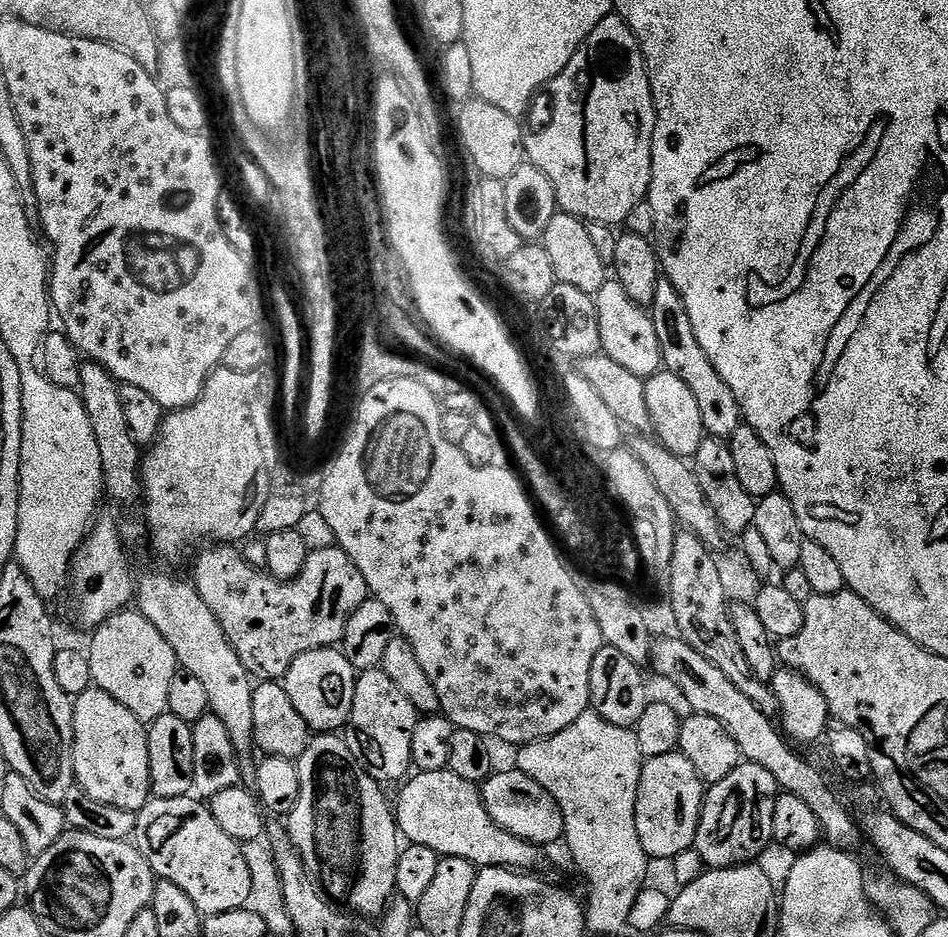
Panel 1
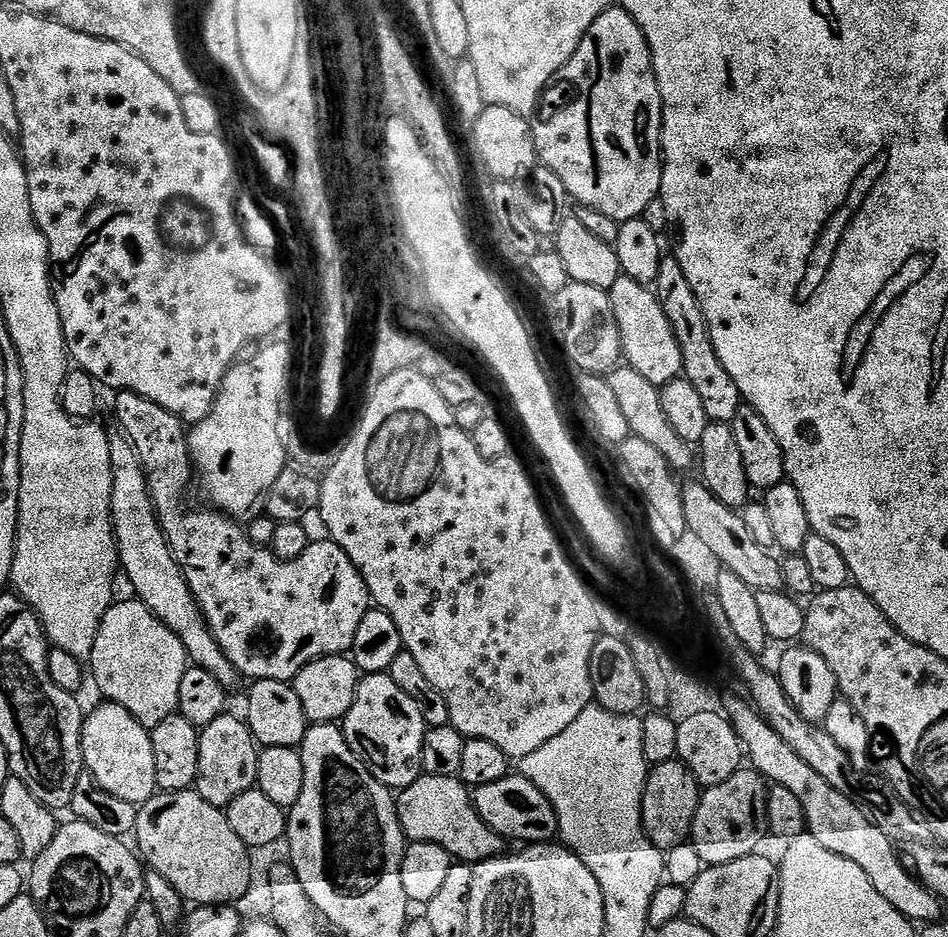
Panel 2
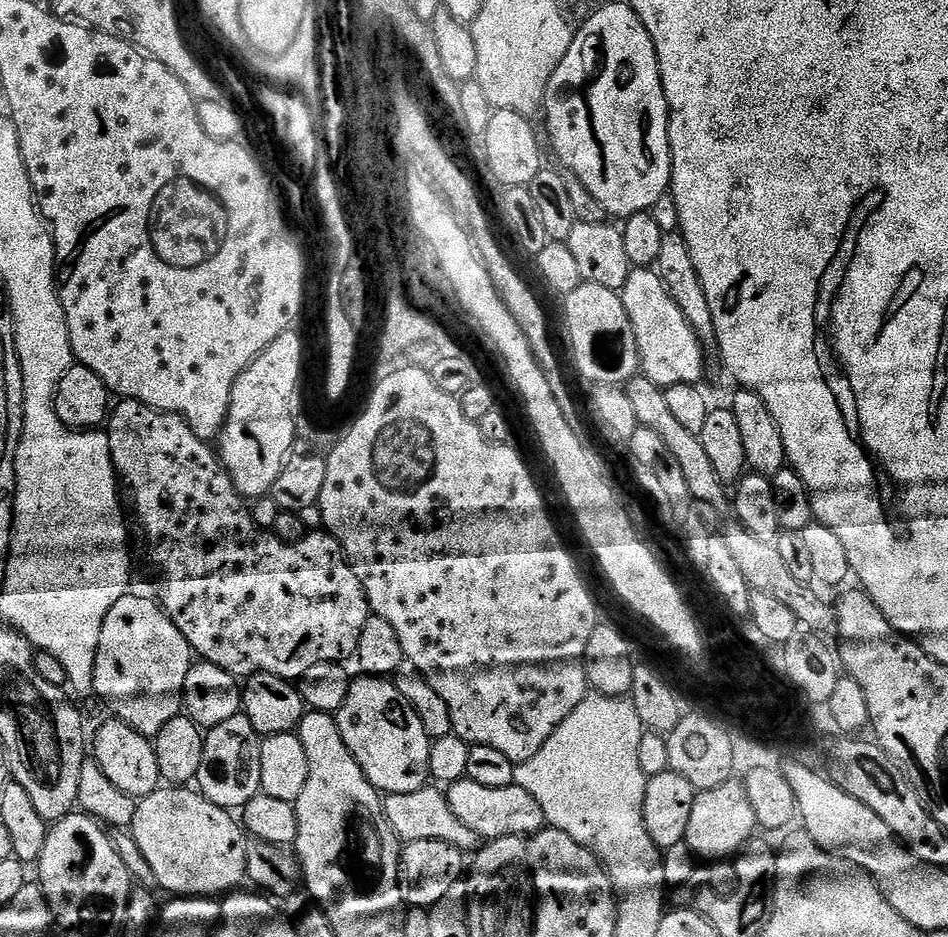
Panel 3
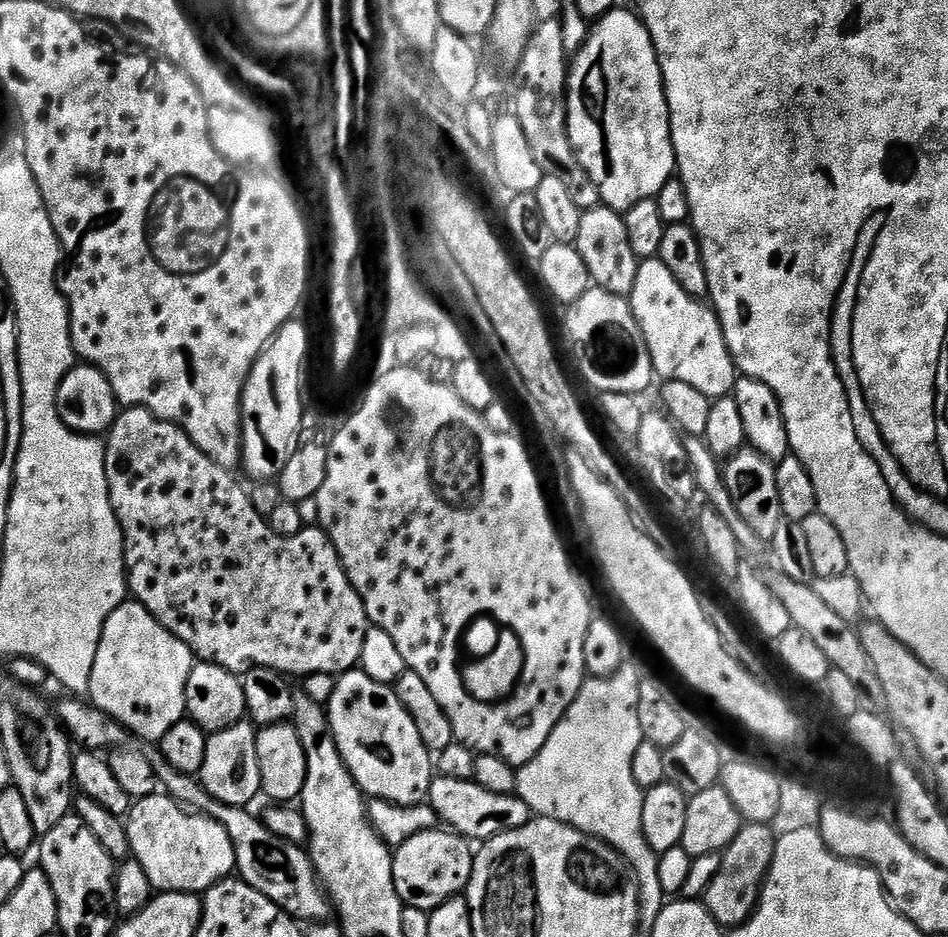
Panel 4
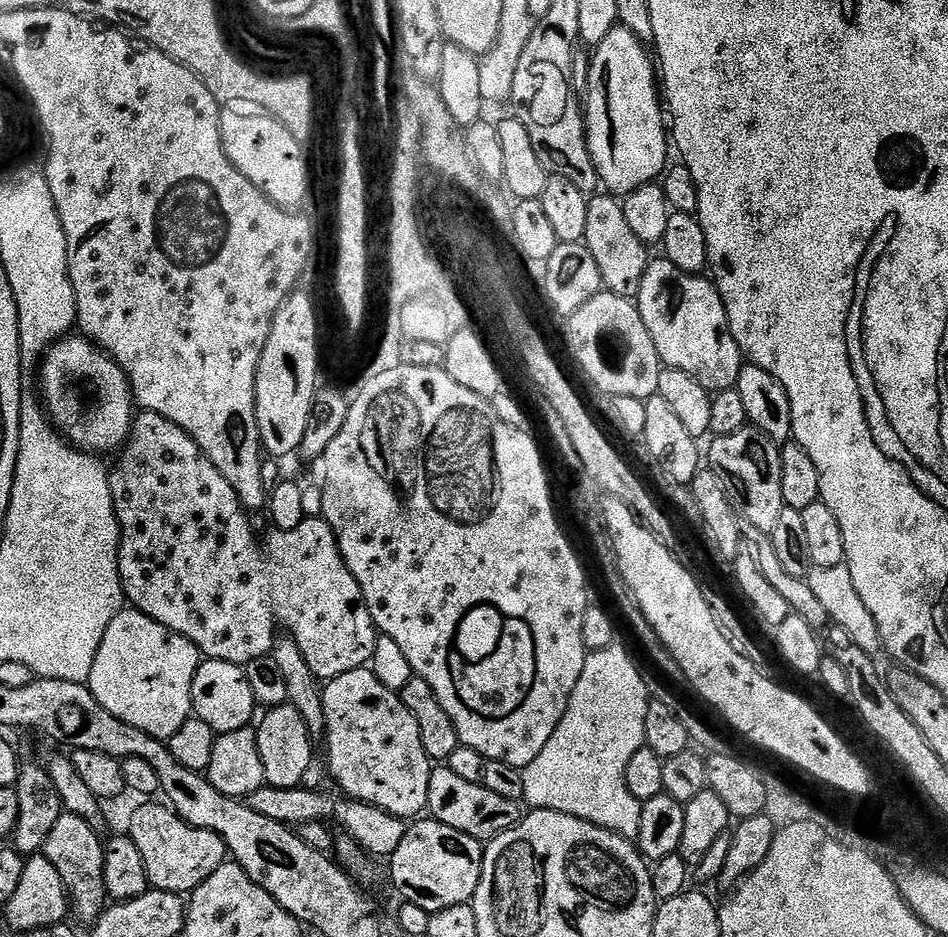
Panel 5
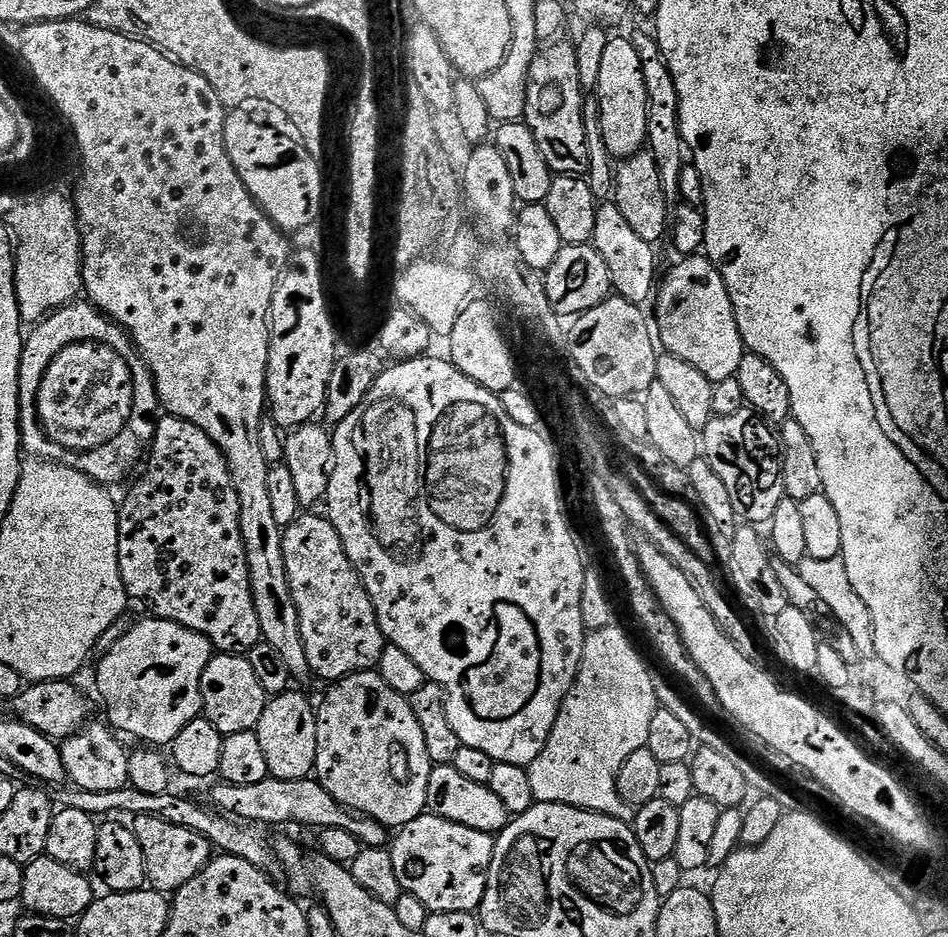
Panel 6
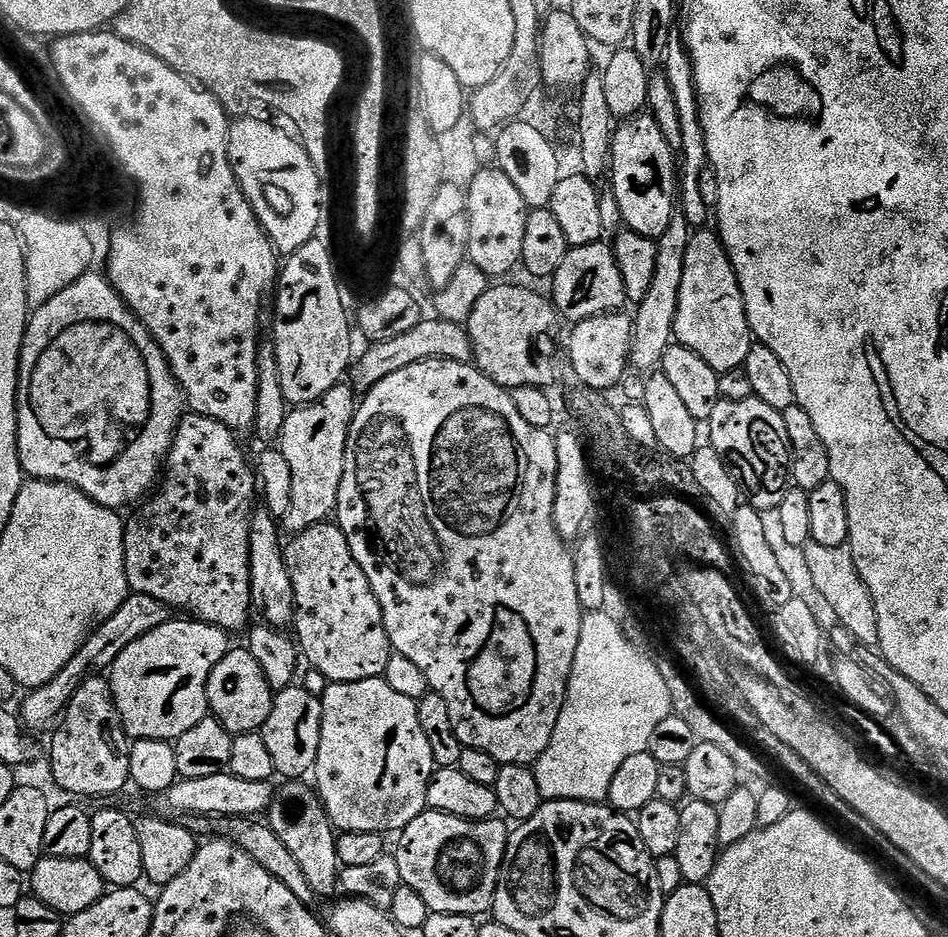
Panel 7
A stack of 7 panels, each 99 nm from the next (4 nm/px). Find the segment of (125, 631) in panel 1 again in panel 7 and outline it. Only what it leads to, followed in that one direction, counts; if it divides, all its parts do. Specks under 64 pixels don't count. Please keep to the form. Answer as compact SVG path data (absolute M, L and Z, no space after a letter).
M173 618L167 620L162 626L158 626L158 630L150 630L150 634L142 634L142 638L138 638L138 642L130 642L130 646L126 646L126 650L122 650L122 654L118 654L118 658L112 663L110 671L107 673L106 679L112 688L112 697L116 703L116 709L120 715L120 720L124 723L124 731L128 733L133 741L137 740L167 740L174 742L182 734L186 734L186 730L191 730L194 726L198 726L198 722L209 719L210 709L208 707L208 679L214 670L214 666L218 666L218 662L222 662L222 658L230 650L228 644L229 633L220 629L213 624L203 624L202 621L195 618Z

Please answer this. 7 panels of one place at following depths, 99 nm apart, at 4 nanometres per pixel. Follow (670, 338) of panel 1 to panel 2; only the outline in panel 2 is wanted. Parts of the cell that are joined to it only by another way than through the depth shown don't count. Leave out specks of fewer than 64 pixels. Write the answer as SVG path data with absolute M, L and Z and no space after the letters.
M668 254L661 259L654 291L662 314L666 314L666 322L670 322L670 330L674 332L674 338L678 338L678 346L682 350L683 379L688 380L690 386L694 386L694 390L698 390L709 421L731 424L734 414L738 414L742 407L742 397L738 386L734 386L734 378L726 374L726 366L722 366L714 350L714 342L710 338L710 330L706 326L702 308L698 306L696 295L690 290L690 282L686 282L686 276L682 274L682 268L678 266L675 255Z

